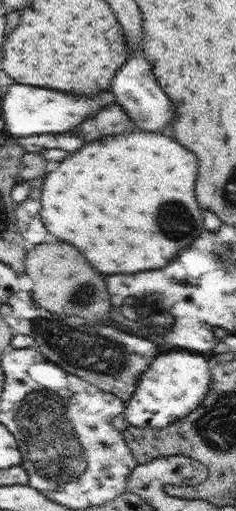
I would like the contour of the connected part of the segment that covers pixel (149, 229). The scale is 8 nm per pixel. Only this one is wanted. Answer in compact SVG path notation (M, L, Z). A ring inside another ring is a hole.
M110 134L88 142L46 176L40 216L48 232L52 232L58 240L74 244L102 274L134 274L140 270L164 268L182 248L192 244L200 232L204 232L202 210L194 196L196 174L198 160L194 152L186 150L164 134Z

